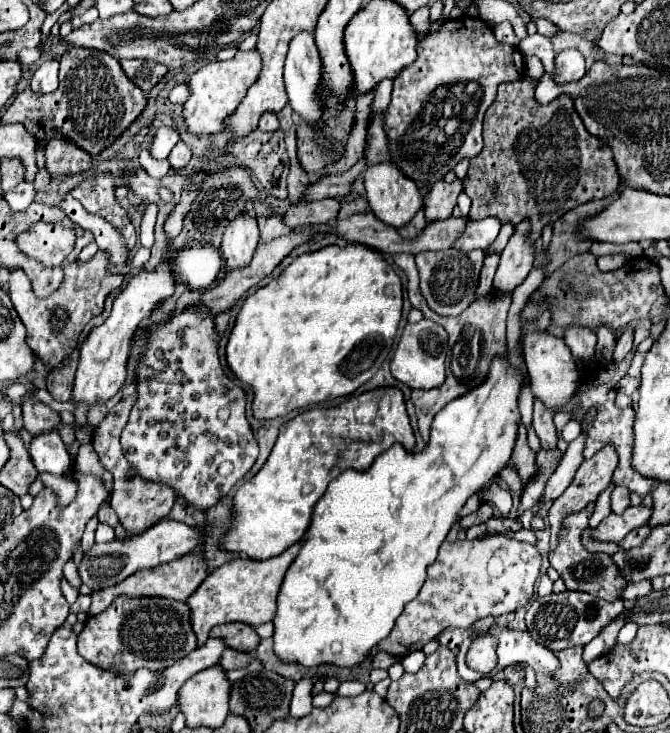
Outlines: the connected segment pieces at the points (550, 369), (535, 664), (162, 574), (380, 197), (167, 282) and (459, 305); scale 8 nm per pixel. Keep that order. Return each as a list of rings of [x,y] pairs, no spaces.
[[[528,333],[524,337],[524,359],[530,373],[530,387],[538,401],[542,401],[544,409],[550,413],[558,413],[568,401],[576,395],[582,385],[582,367],[572,357],[564,339],[558,339],[550,333]]]
[[[492,629],[492,635],[498,639],[497,670],[512,663],[528,663],[538,675],[552,677],[560,667],[560,659],[556,657],[556,653],[538,645],[526,631]]]
[[[190,553],[184,555],[182,559],[174,559],[168,563],[162,563],[158,567],[152,569],[140,569],[140,573],[134,573],[132,577],[124,579],[122,583],[108,587],[108,589],[100,589],[92,593],[92,607],[90,613],[98,615],[102,613],[116,595],[132,595],[132,597],[140,597],[140,595],[158,595],[158,597],[168,597],[168,599],[176,599],[176,601],[186,601],[196,587],[200,587],[200,583],[208,577],[208,563],[204,559],[202,553]]]
[[[392,161],[368,167],[364,171],[364,187],[366,187],[366,199],[372,213],[378,219],[382,219],[386,225],[392,225],[396,229],[408,223],[416,215],[416,211],[422,207],[422,195],[418,185],[414,181],[408,181],[408,177],[404,177],[404,173],[400,173],[400,169],[392,165]]]
[[[172,253],[166,257],[166,261],[156,267],[154,271],[146,271],[142,269],[138,275],[134,275],[128,285],[124,287],[124,291],[114,299],[114,307],[110,317],[100,325],[94,327],[88,337],[84,339],[84,343],[80,345],[80,363],[78,363],[78,371],[76,371],[76,379],[74,379],[74,391],[72,391],[72,403],[80,405],[86,403],[88,407],[92,405],[104,405],[112,395],[116,395],[126,379],[126,361],[128,361],[128,353],[130,353],[130,339],[134,337],[136,329],[142,325],[144,317],[166,297],[170,297],[174,293],[174,275],[172,275],[172,267],[170,267],[170,257]]]
[[[444,249],[444,251],[424,251],[416,255],[416,265],[420,271],[420,291],[426,299],[426,303],[436,311],[438,315],[450,315],[456,317],[476,297],[476,281],[480,277],[484,261],[482,249],[472,251],[460,251],[460,249]]]

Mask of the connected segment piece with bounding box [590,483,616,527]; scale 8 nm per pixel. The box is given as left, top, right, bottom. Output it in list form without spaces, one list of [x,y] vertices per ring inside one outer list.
[[[608,485],[600,495],[598,495],[598,503],[596,503],[596,511],[594,511],[594,515],[590,517],[590,527],[596,527],[604,517],[608,517],[610,513],[612,513],[612,507],[610,507],[610,495],[612,495],[612,489],[614,489],[616,485]]]

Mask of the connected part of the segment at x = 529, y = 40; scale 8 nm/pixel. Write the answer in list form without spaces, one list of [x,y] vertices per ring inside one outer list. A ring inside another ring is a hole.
[[[536,33],[529,35],[520,42],[519,50],[524,57],[535,55],[540,58],[545,71],[554,78],[554,53],[552,43],[549,38]]]

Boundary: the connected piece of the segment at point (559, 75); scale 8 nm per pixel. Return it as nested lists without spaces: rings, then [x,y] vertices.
[[[576,49],[562,51],[556,57],[556,83],[570,83],[584,77],[584,57]]]

